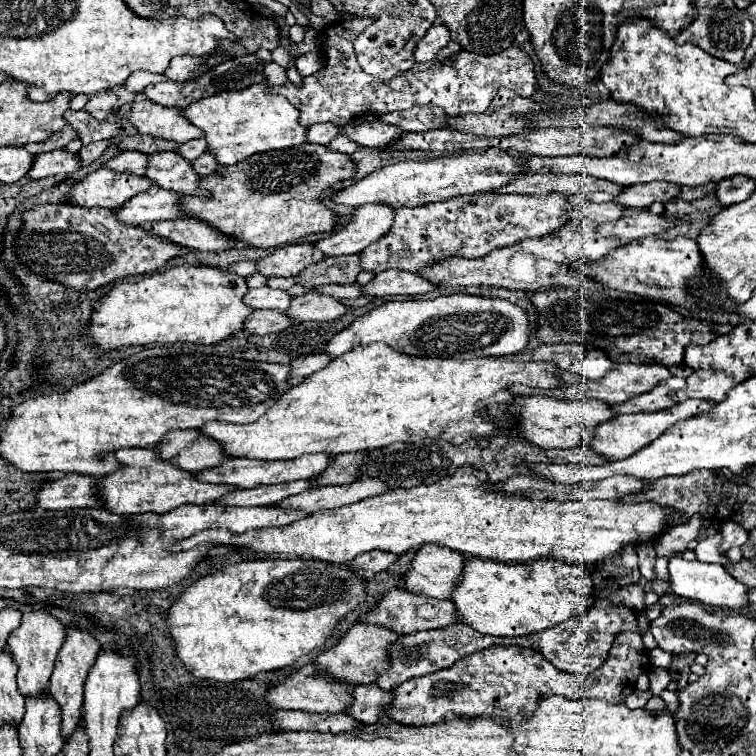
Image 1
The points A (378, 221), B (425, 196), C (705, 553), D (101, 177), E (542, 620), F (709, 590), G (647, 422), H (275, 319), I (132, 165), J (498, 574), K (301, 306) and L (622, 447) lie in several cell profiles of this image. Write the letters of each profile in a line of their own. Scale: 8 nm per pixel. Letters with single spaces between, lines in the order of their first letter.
A
B
C
D
E J
F
G L
H
I
K

